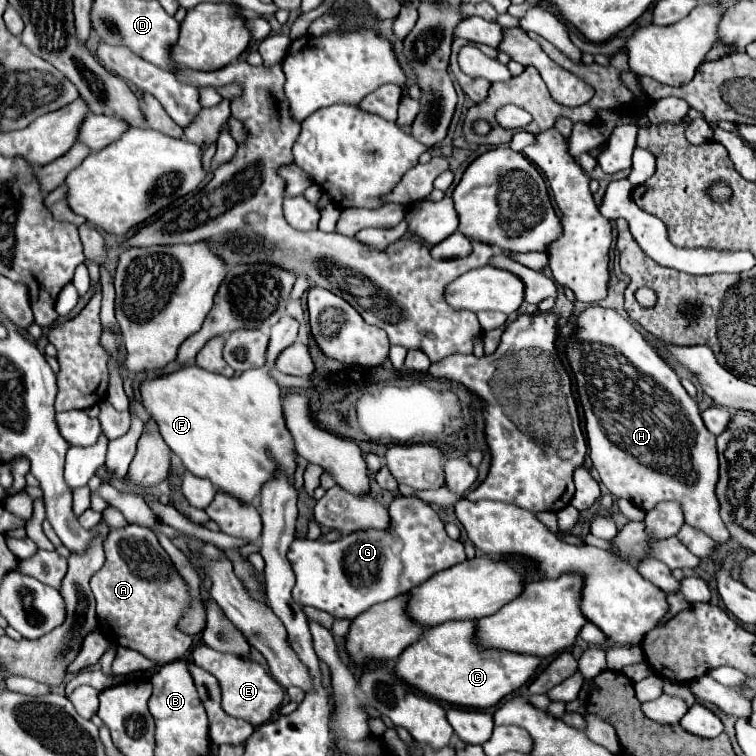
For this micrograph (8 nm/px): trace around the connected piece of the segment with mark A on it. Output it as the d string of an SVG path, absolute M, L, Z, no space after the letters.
M127 525L109 533L105 539L105 565L91 577L91 591L97 601L99 631L105 633L111 643L121 647L135 645L129 649L145 657L149 657L157 645L157 657L151 659L159 665L177 661L189 651L193 637L179 631L177 623L191 607L193 597L151 529Z

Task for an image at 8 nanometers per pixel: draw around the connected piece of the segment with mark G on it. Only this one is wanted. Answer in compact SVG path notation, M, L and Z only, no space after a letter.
M397 495L389 505L389 527L385 531L379 529L353 531L337 541L295 539L287 553L287 559L295 571L293 599L299 605L311 605L321 611L333 613L337 619L355 619L375 603L393 599L397 597L397 593L407 593L409 589L425 583L431 575L465 561L463 543L451 541L449 535L447 537L441 535L447 533L443 521L439 519L437 511L431 505L421 501L417 495Z

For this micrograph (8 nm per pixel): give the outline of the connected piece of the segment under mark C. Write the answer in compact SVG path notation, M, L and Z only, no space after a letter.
M445 621L435 629L431 627L417 643L401 653L395 673L421 693L451 705L467 709L489 709L497 705L535 675L541 659L503 649L481 649L475 643L475 627L477 621Z

